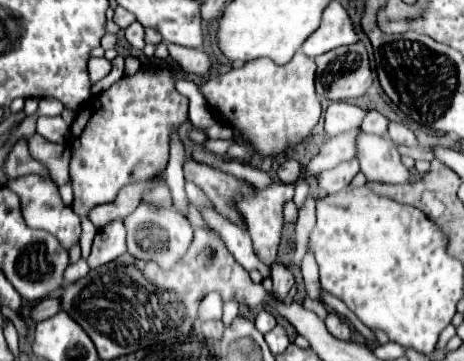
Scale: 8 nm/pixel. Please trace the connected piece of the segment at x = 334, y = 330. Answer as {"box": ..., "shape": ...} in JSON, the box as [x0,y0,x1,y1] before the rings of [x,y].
{"box":[325,313,351,341],"shape":[[[329,313],[329,315],[325,317],[325,325],[327,325],[327,329],[329,329],[329,333],[331,333],[333,337],[343,339],[343,341],[349,341],[349,337],[351,337],[351,327],[349,327],[337,313]]]}

